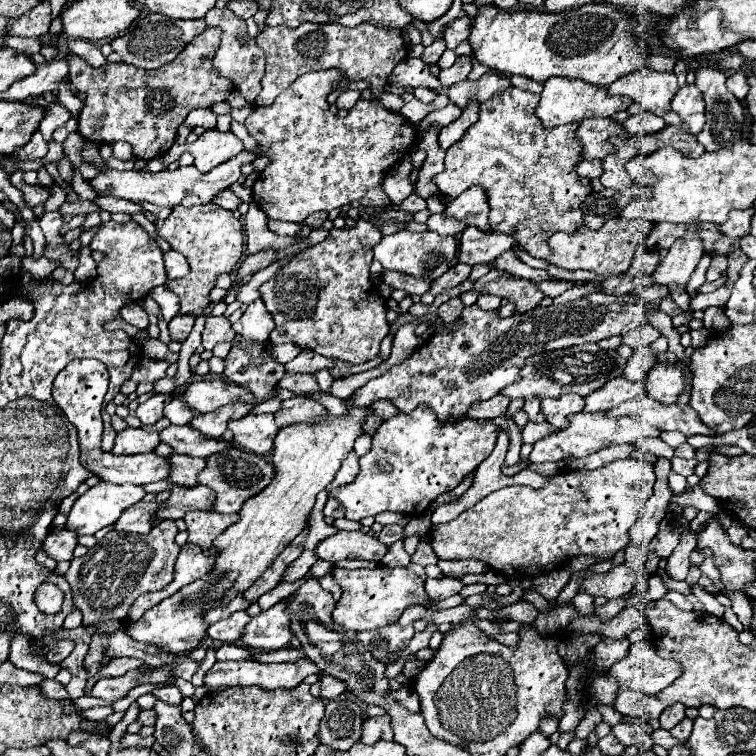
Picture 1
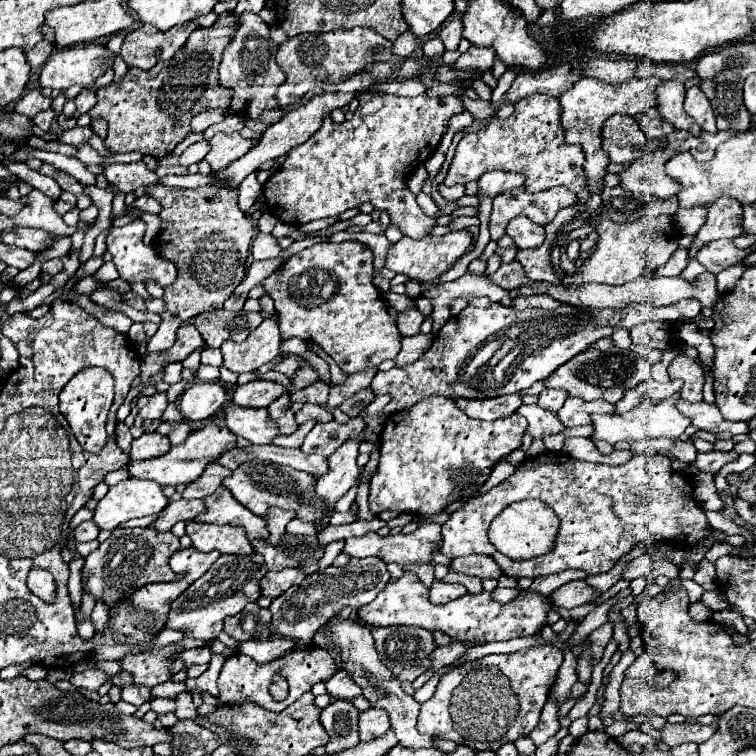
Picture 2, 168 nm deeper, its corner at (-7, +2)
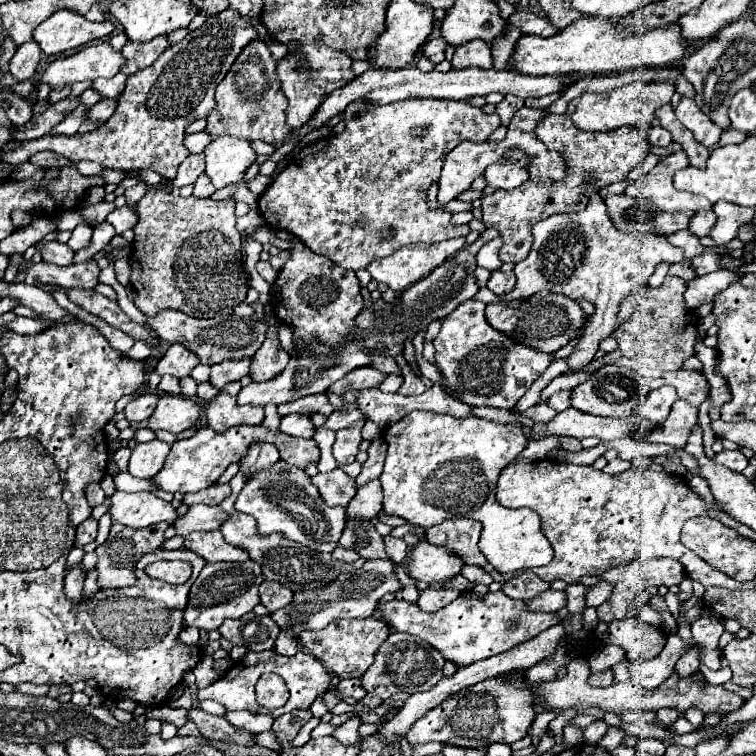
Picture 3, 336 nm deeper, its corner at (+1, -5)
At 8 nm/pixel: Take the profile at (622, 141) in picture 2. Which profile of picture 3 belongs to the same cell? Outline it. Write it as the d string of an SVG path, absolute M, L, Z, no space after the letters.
M548 114L546 119L540 119L540 125L536 125L536 135L540 141L544 141L548 151L558 151L564 157L568 175L560 183L550 185L540 185L528 179L516 189L496 189L492 195L482 197L482 221L486 223L486 227L498 229L504 241L500 249L500 259L504 263L518 263L528 257L528 251L532 247L530 229L536 221L546 219L554 213L582 211L588 205L588 179L596 179L592 185L596 191L610 183L622 181L626 179L628 171L636 167L648 153L648 139L636 127L620 127L606 133L588 133L578 129L566 114Z

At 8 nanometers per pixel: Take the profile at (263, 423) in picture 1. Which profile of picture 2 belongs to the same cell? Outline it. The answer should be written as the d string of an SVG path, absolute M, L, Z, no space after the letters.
M224 404L226 426L252 444L272 444L278 436L276 424L270 420L266 408L238 408L234 404Z

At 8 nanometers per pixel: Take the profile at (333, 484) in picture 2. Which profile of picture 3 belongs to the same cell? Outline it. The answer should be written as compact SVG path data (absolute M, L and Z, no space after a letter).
M360 419L360 421L352 423L350 427L344 427L344 429L338 431L336 443L332 445L332 453L334 453L334 459L337 463L340 463L340 465L354 461L354 457L356 457L356 453L358 453L358 447L360 447L360 443L362 443L360 431L362 431L364 423L366 423L366 421Z

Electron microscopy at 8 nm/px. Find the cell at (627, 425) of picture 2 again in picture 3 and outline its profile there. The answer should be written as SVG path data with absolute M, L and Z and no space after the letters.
M678 399L674 409L670 411L666 423L662 423L662 429L654 431L650 435L650 443L666 443L670 447L682 449L698 421L698 407L690 405L684 399Z

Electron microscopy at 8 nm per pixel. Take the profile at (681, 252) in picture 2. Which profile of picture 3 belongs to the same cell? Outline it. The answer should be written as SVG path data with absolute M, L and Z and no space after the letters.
M684 259L682 263L670 265L670 275L682 277L684 281L692 281L692 279L696 277L696 269L694 269L694 265L692 265L688 259Z

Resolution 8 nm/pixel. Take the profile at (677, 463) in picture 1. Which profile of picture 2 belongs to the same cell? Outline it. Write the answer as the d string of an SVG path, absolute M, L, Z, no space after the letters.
M698 452L698 456L696 456L696 460L692 462L694 464L694 468L698 470L698 472L718 472L724 464L728 464L728 462L732 462L736 458L736 454L734 452L708 452L708 454L702 454L702 452Z

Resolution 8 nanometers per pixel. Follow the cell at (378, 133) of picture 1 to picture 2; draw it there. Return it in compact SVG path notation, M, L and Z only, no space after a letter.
M362 92L358 96L360 106L354 112L352 120L336 124L332 116L324 116L324 124L320 132L314 132L308 144L300 148L292 148L288 152L286 162L268 178L264 184L266 206L272 210L280 222L288 224L306 224L318 218L338 216L348 208L356 208L364 202L374 204L378 210L386 210L392 222L410 238L424 238L430 234L434 226L434 218L428 218L422 208L416 204L416 196L406 188L406 180L410 174L438 148L442 136L448 130L448 122L454 114L462 112L464 106L458 96L442 96L442 98L402 98L392 94L374 94Z

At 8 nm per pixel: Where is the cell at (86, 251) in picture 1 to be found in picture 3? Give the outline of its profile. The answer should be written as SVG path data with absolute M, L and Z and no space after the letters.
M120 207L120 209L114 209L108 219L106 219L110 225L114 225L114 229L118 233L124 233L126 229L134 229L136 223L138 223L138 217L134 211L130 211L128 207Z

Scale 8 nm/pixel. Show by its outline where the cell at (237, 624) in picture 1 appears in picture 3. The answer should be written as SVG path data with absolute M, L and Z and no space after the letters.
M246 613L240 619L224 621L218 631L224 639L232 641L232 645L242 645L250 651L266 651L274 647L280 627L276 627L270 615L258 617L254 613Z

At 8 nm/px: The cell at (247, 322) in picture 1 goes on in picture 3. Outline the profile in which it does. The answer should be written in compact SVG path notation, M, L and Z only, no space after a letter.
M242 359L242 361L222 361L218 365L210 367L210 383L216 389L222 389L226 383L232 381L240 381L244 375L248 375L250 371L250 363L252 359Z

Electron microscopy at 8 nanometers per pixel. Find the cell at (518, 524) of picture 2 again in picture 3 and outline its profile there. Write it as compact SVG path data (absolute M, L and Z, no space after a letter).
M412 411L386 427L382 437L388 443L388 455L380 475L384 511L388 515L408 519L408 523L424 529L458 517L480 521L484 529L479 549L500 573L526 571L552 561L552 547L540 529L540 517L530 509L506 509L496 501L500 471L528 445L518 423L500 425L476 417Z

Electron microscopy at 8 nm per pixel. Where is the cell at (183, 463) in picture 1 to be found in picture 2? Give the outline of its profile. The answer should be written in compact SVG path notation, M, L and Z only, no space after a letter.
M212 462L212 464L208 464L208 468L202 472L202 476L200 476L198 480L194 480L194 482L190 482L190 484L186 486L186 490L182 492L182 496L184 496L186 500L204 498L204 496L212 494L212 492L220 486L222 478L228 476L228 474L230 474L228 468L220 466L218 462Z

